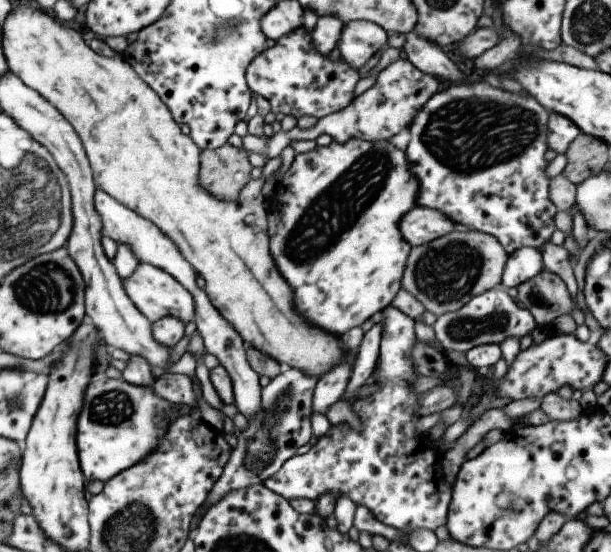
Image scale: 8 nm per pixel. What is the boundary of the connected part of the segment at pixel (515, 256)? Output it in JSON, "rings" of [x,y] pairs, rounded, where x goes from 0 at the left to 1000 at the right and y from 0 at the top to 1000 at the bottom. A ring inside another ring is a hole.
{"rings":[[[853,447],[831,462],[823,491],[822,513],[831,522],[846,522],[853,513],[872,505],[890,489],[887,464],[879,449]]]}

